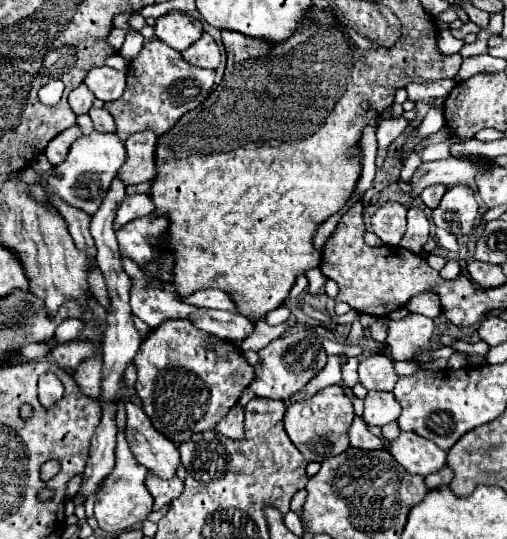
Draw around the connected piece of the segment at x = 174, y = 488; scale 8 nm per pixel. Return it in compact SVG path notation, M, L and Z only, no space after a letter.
M148 472L146 488L150 490L156 508L162 508L164 504L170 504L174 498L178 498L184 486L182 486L182 480L178 476L170 478L170 480L164 480L164 478L156 478L156 474Z

